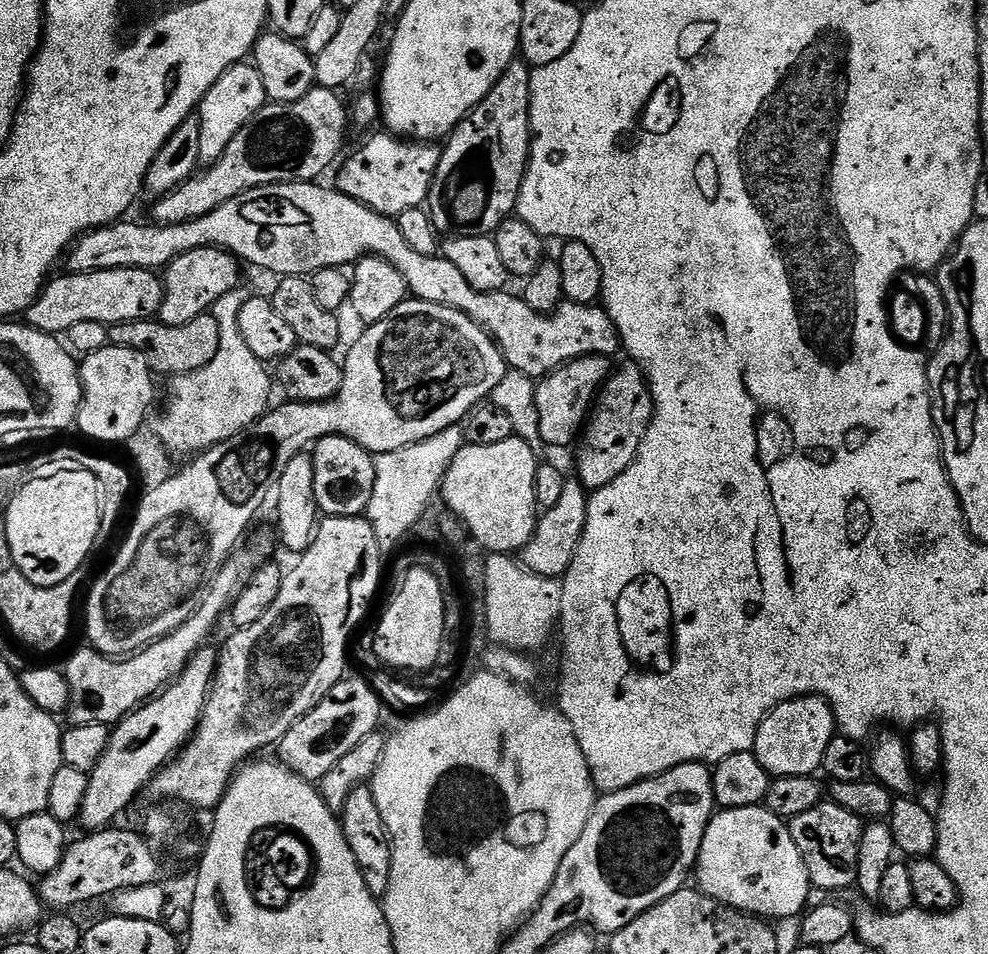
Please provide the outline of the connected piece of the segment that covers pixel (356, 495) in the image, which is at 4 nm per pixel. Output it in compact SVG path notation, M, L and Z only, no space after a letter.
M323 436L317 440L310 455L314 462L314 498L325 517L364 516L370 506L375 484L375 462L358 441L345 436Z

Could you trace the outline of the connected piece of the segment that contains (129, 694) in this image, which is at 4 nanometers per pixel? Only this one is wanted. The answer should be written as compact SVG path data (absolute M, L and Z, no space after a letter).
M264 544L250 549L249 552L233 552L232 557L222 566L218 578L214 578L197 612L181 628L156 640L140 652L135 652L133 656L115 660L111 656L103 656L99 650L91 646L78 649L65 664L62 664L68 689L72 694L66 713L67 719L70 718L69 721L78 726L115 726L130 713L135 712L140 705L148 703L153 696L159 696L169 684L173 684L184 673L184 668L192 661L192 656L211 641L208 639L211 638L220 615L223 612L225 615L246 590L256 569L265 563L267 556L264 555L267 552L268 548Z

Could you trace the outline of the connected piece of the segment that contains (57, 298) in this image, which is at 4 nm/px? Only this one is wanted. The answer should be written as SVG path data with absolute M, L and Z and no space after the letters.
M119 268L97 272L63 274L45 283L40 297L26 313L30 328L49 334L66 334L78 322L102 322L109 326L131 320L150 320L159 313L164 285L156 272L141 268Z

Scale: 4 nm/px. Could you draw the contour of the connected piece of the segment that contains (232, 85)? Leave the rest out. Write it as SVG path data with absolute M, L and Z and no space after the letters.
M241 62L230 66L226 74L222 74L222 78L210 86L198 109L202 130L201 165L211 166L218 158L222 158L226 146L234 142L234 134L238 134L238 130L242 130L242 126L246 126L246 122L250 122L250 118L254 118L254 114L258 114L258 110L262 110L267 103L266 86L262 86L262 74L255 63Z

